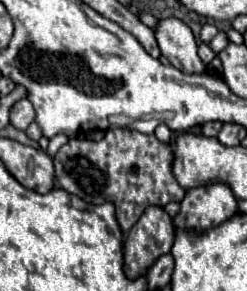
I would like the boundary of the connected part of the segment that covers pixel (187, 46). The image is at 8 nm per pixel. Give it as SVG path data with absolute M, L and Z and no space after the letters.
M176 17L160 19L156 29L156 41L162 55L180 71L184 73L202 73L206 65L198 57L196 39L186 23Z

